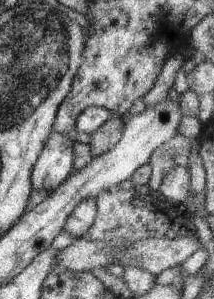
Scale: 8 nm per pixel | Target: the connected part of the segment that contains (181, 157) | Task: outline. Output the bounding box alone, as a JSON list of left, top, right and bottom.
[145,133,192,193]

